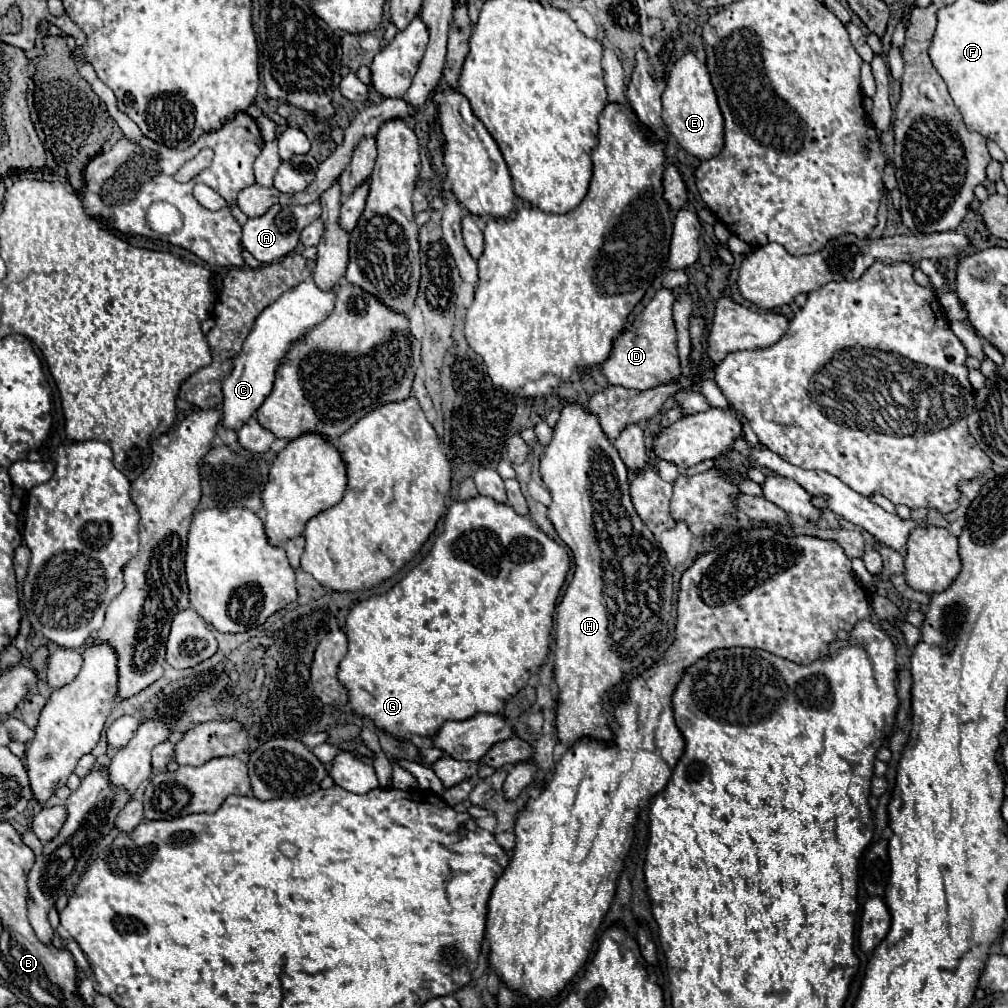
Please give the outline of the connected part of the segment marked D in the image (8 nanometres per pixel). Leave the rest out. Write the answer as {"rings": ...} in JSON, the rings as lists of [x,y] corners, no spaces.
{"rings":[[[659,289],[653,299],[635,317],[629,329],[621,331],[613,341],[611,355],[599,365],[599,371],[607,377],[611,385],[623,385],[633,389],[655,387],[655,383],[667,383],[671,377],[681,373],[677,357],[677,337],[675,323],[671,319],[671,307],[675,303],[675,293],[671,289]]]}

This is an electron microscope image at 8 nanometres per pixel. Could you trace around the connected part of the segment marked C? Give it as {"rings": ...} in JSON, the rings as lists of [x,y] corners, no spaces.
{"rings":[[[303,281],[295,289],[283,293],[273,305],[269,305],[259,319],[255,321],[253,331],[243,343],[241,353],[235,357],[233,371],[223,379],[221,391],[223,391],[223,411],[221,411],[221,423],[223,427],[237,431],[245,425],[245,421],[261,407],[261,403],[271,393],[273,381],[275,381],[275,369],[283,361],[283,355],[287,353],[289,345],[299,339],[307,329],[321,323],[335,305],[335,293],[333,291],[319,291],[313,281]]]}

